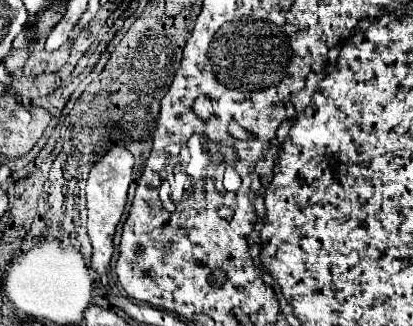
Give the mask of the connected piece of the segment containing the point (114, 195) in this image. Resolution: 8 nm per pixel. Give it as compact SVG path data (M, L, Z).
M113 147L103 159L99 159L93 167L91 167L91 173L89 173L89 179L85 179L85 183L83 185L86 186L87 182L87 211L89 211L89 221L87 221L87 233L89 233L89 239L91 239L92 245L92 257L91 257L91 268L92 268L92 260L94 261L93 269L99 274L101 282L107 288L109 288L109 277L110 277L110 262L112 255L114 253L114 244L113 239L115 235L115 227L117 227L117 223L121 221L121 217L123 217L123 211L125 211L125 203L127 203L127 189L129 189L129 185L131 185L131 181L133 181L133 155L129 153L129 151L125 151L123 147Z

